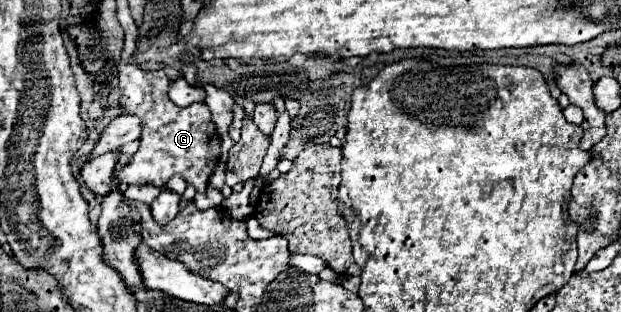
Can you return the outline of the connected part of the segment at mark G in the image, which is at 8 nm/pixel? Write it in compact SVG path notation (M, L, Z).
M121 60L117 68L119 86L123 90L123 96L119 100L123 114L135 114L143 120L141 148L131 158L131 162L121 172L117 172L117 180L121 184L149 182L163 188L173 174L183 174L187 178L187 184L195 186L197 192L203 192L221 152L209 108L205 104L191 104L187 108L175 106L167 96L171 82L165 72L143 72L133 60Z

